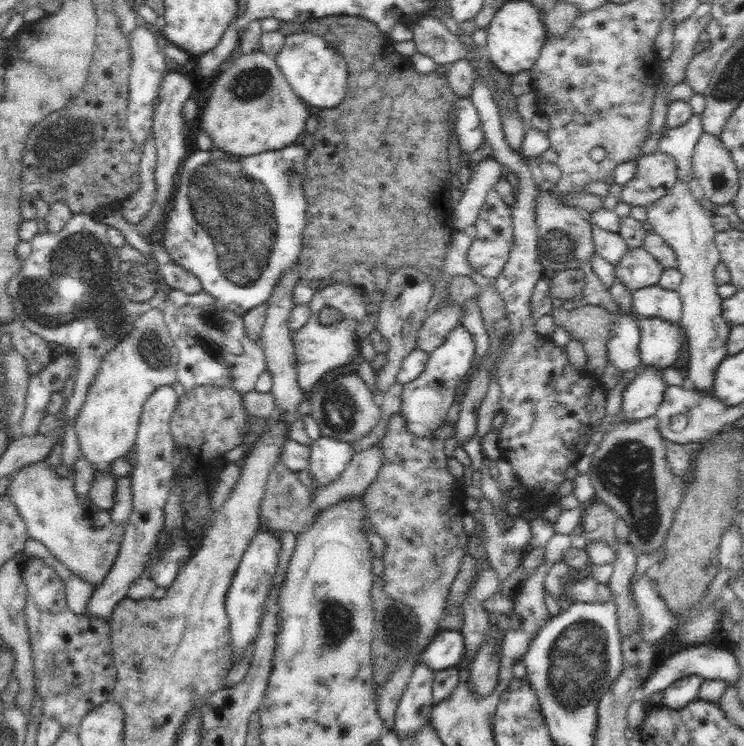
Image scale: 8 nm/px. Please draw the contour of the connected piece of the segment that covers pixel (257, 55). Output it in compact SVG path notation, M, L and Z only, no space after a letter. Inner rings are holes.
M263 51L236 54L230 66L226 70L219 71L211 83L208 104L201 110L198 123L203 129L202 133L210 136L214 146L219 149L238 156L252 156L261 152L280 150L294 144L298 136L305 131L310 110L282 75L275 57Z

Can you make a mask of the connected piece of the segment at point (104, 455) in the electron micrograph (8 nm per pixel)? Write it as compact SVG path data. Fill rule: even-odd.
M150 307L146 314L138 318L134 328L111 348L111 351L102 359L102 364L88 387L85 403L75 420L75 429L79 440L80 456L84 457L95 471L111 473L112 462L120 456L126 456L137 439L139 418L144 403L156 388L171 385L177 380L176 365L179 364L179 354L175 342L170 338L169 330L163 318L161 307Z

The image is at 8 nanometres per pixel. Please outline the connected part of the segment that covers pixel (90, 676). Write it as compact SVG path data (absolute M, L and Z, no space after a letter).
M28 556L22 566L22 579L29 594L25 621L33 653L35 686L45 704L43 714L58 720L63 729L79 727L87 713L111 699L117 681L109 620L72 612L67 605L64 582L44 559Z

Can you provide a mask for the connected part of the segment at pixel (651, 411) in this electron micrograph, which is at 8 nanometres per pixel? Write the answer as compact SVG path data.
M647 366L623 391L622 412L625 421L644 421L656 414L668 384L662 379L664 368Z

